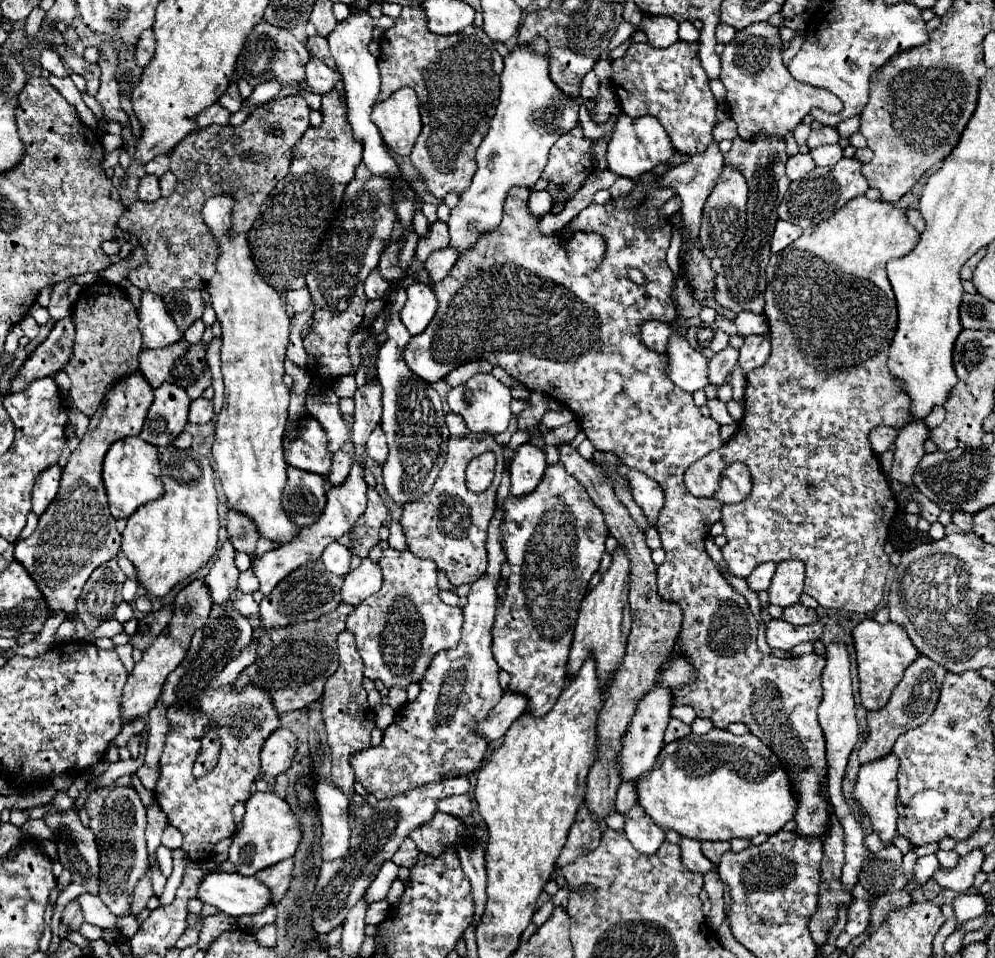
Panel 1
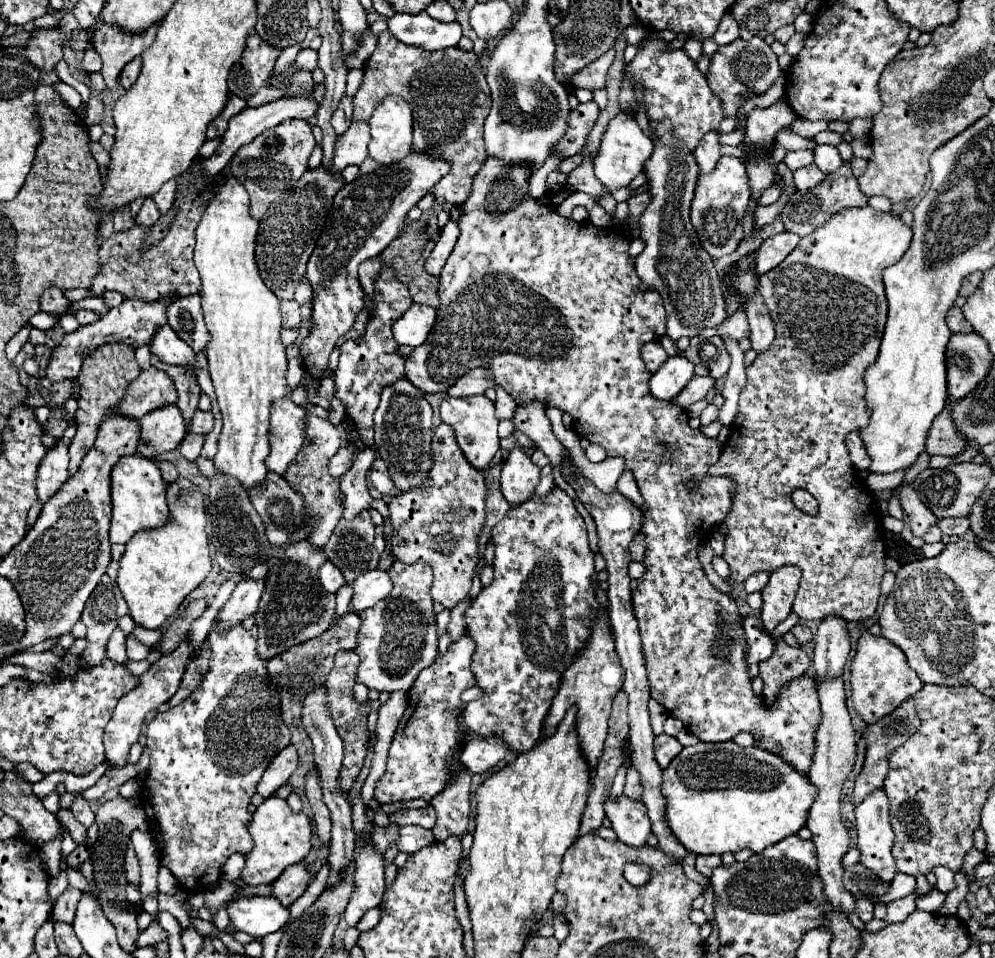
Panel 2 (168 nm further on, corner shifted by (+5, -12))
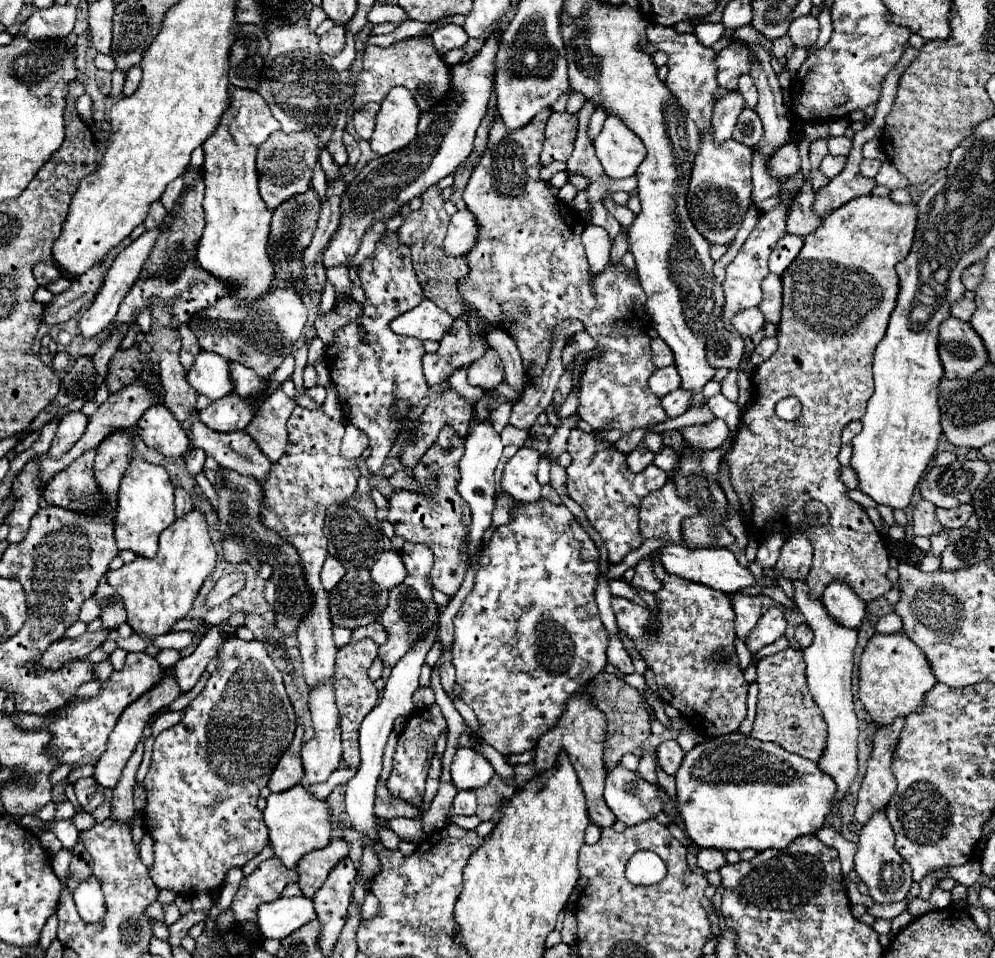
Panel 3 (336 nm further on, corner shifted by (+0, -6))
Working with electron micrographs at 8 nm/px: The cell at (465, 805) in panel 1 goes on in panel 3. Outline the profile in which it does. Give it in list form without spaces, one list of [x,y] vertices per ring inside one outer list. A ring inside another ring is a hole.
[[[377,784],[377,816],[391,820],[391,818],[421,818],[423,812],[415,804],[407,804],[405,800],[399,800],[389,794],[385,784]]]

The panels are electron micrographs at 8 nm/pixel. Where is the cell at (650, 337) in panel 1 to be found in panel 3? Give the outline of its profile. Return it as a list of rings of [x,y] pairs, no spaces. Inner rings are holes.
[[[661,338],[651,340],[651,356],[653,356],[653,364],[657,368],[665,368],[665,366],[673,364],[673,352]]]

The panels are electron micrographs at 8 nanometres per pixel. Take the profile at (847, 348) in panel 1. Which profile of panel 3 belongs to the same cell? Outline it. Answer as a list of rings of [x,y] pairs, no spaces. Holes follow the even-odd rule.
[[[859,196],[833,210],[821,220],[815,232],[805,236],[801,252],[781,274],[783,312],[777,328],[779,348],[769,360],[755,366],[751,376],[753,396],[741,416],[741,424],[733,438],[731,450],[721,460],[721,466],[729,470],[731,486],[739,498],[741,516],[749,536],[761,542],[765,536],[783,534],[789,540],[797,530],[801,530],[813,544],[813,566],[805,579],[809,598],[813,600],[819,600],[827,586],[835,580],[849,584],[849,588],[865,604],[883,596],[893,586],[887,578],[890,556],[883,538],[875,530],[861,504],[847,496],[849,488],[841,480],[841,464],[837,454],[841,450],[841,430],[849,422],[863,418],[867,400],[873,394],[873,352],[885,336],[891,310],[895,308],[899,290],[895,264],[907,258],[915,236],[915,224],[915,204],[899,206],[891,198]],[[787,396],[795,396],[803,404],[801,416],[791,422],[785,422],[775,414],[775,404]],[[807,500],[819,500],[827,506],[829,522],[825,526],[807,528],[803,510]]]

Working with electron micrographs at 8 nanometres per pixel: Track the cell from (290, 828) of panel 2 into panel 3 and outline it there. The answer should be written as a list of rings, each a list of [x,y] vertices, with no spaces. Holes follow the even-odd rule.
[[[301,784],[279,794],[271,794],[267,798],[267,808],[263,810],[263,814],[265,824],[269,828],[269,846],[273,848],[275,858],[279,858],[285,868],[295,868],[301,856],[311,850],[325,848],[331,842],[333,826],[329,806],[323,800],[311,796]]]

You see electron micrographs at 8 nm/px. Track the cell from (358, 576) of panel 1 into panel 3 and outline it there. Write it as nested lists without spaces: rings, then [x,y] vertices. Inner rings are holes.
[[[383,552],[371,568],[371,580],[381,590],[393,590],[405,578],[405,566],[397,552]]]

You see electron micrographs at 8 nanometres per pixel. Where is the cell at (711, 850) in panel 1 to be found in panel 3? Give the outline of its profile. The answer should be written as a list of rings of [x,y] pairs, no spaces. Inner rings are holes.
[[[701,848],[697,852],[697,864],[705,870],[705,872],[711,872],[711,870],[719,870],[721,866],[727,864],[725,860],[725,854],[721,850],[713,850],[713,848]]]

